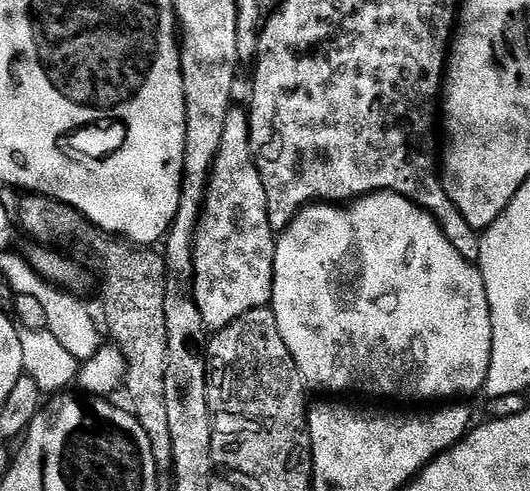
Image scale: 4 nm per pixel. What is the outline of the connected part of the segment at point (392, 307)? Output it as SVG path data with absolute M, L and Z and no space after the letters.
M380 192L366 195L356 199L350 205L308 205L292 219L286 231L282 232L275 241L275 272L273 273L273 289L271 290L271 302L269 309L275 314L277 329L281 329L281 337L289 349L289 353L295 362L295 368L302 375L304 382L312 388L320 387L323 391L360 391L363 395L372 395L375 399L400 399L403 403L435 403L438 399L463 399L466 395L475 395L482 392L487 385L489 377L489 365L491 364L491 350L493 349L493 321L489 313L489 297L485 293L485 281L481 277L478 266L471 263L458 251L456 244L452 242L446 231L439 225L438 219L418 207L415 203L390 192Z

